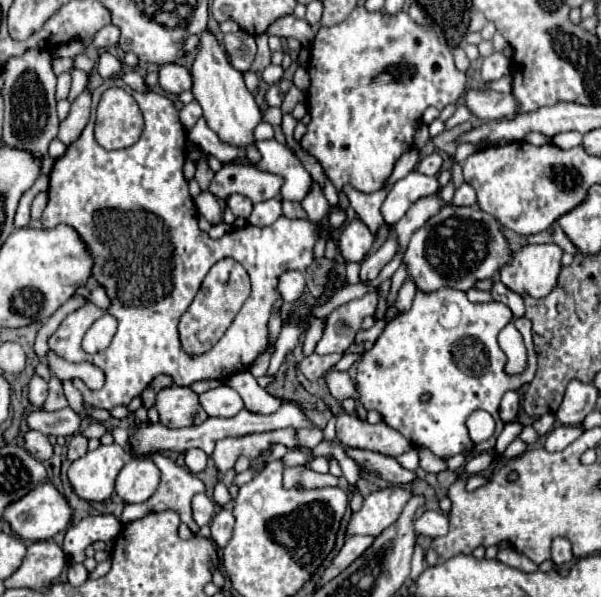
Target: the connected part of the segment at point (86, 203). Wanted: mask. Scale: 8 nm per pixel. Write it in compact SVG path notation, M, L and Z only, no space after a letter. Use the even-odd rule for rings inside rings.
M119 77L105 79L101 87L111 85L123 87L139 103L145 117L141 139L131 147L107 151L97 145L93 123L89 123L79 139L67 147L65 155L55 161L49 175L49 203L41 217L45 229L65 223L79 233L95 261L91 275L111 299L107 309L87 301L69 313L49 339L49 349L65 361L91 361L103 369L105 385L99 391L91 391L81 379L73 379L83 399L101 409L127 405L161 373L173 377L175 385L189 387L195 381L225 381L225 377L233 373L247 371L267 349L267 323L283 305L277 291L279 275L287 269L305 271L313 263L313 245L317 241L313 223L287 217L279 217L267 227L245 225L243 229L225 233L221 239L211 239L197 225L197 211L189 195L187 179L183 177L187 131L183 131L179 123L173 101L155 91L133 91ZM223 257L233 257L245 267L251 277L251 295L223 339L219 339L211 351L189 357L181 345L175 343L177 321L193 303L209 269ZM105 313L117 319L117 333L105 351L89 355L81 347L83 335Z

